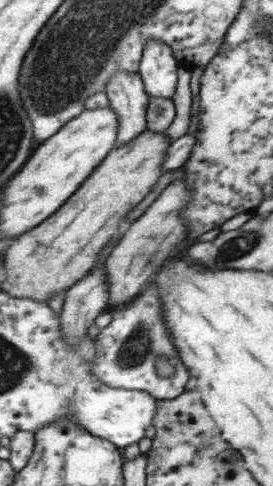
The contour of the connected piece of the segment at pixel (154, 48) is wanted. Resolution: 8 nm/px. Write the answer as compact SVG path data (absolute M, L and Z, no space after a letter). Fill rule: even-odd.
M158 39L149 40L145 44L138 72L150 96L173 98L179 63L174 60L174 57L173 50Z

